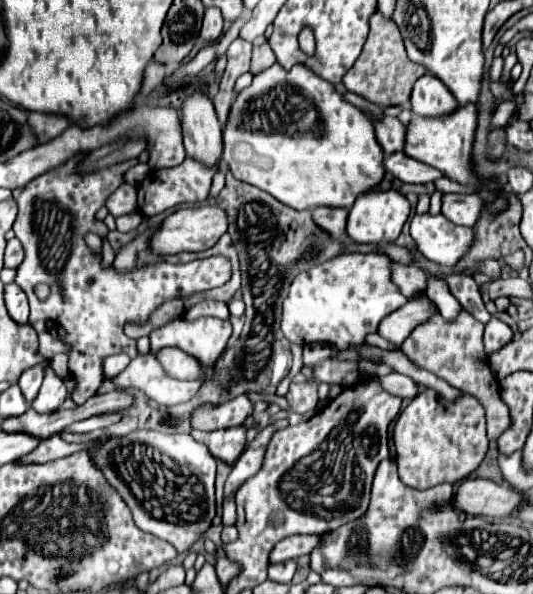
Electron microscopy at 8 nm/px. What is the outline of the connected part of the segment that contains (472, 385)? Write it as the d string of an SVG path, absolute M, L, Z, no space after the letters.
M435 309L435 313L423 325L417 325L413 329L413 333L405 339L401 351L415 365L435 373L449 385L461 389L463 393L471 393L471 397L481 401L487 415L487 437L491 441L495 441L511 425L507 403L499 397L499 385L489 369L487 353L483 347L483 325L479 325L479 321L475 321L475 317L471 317L465 309L459 311L459 317L455 317L455 321L443 321L443 315L439 309Z

